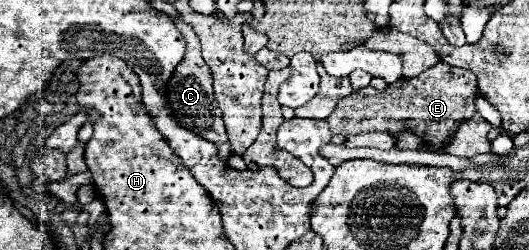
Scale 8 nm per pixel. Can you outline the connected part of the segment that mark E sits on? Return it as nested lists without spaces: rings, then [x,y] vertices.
[[[438,62],[422,76],[416,76],[412,80],[400,78],[396,80],[396,84],[384,90],[374,90],[372,86],[366,86],[352,92],[350,96],[342,98],[342,102],[338,102],[336,110],[328,116],[328,124],[332,134],[344,138],[364,132],[388,132],[390,136],[398,138],[400,134],[412,132],[420,138],[426,138],[426,142],[434,146],[432,152],[442,154],[438,146],[442,146],[442,142],[446,142],[446,138],[450,138],[450,134],[458,130],[460,122],[478,114],[474,100],[476,76],[470,70],[452,68],[444,62]]]

